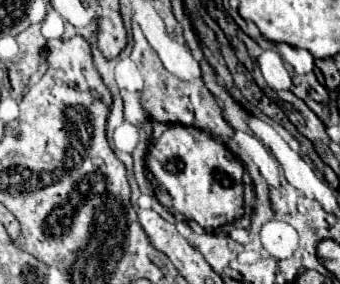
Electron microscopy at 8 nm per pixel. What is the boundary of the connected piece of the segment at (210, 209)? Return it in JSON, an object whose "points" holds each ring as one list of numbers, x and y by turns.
{"points":[[181,124,169,126,169,130,163,132,159,140,153,142,147,166,155,176,155,180,159,182,159,186,171,194,175,210,181,212,187,220,193,220,203,228,209,226,215,230,243,216,243,164,235,154,231,154,231,150,225,144,217,142,207,132]]}

